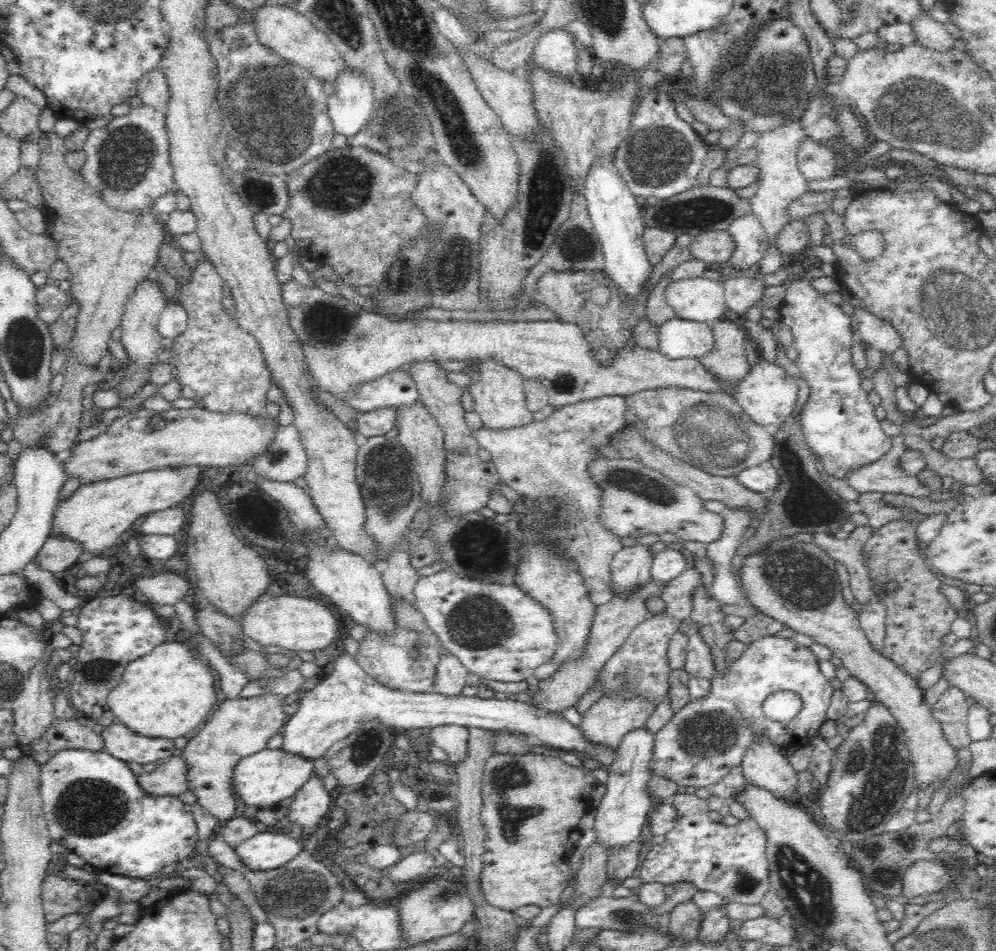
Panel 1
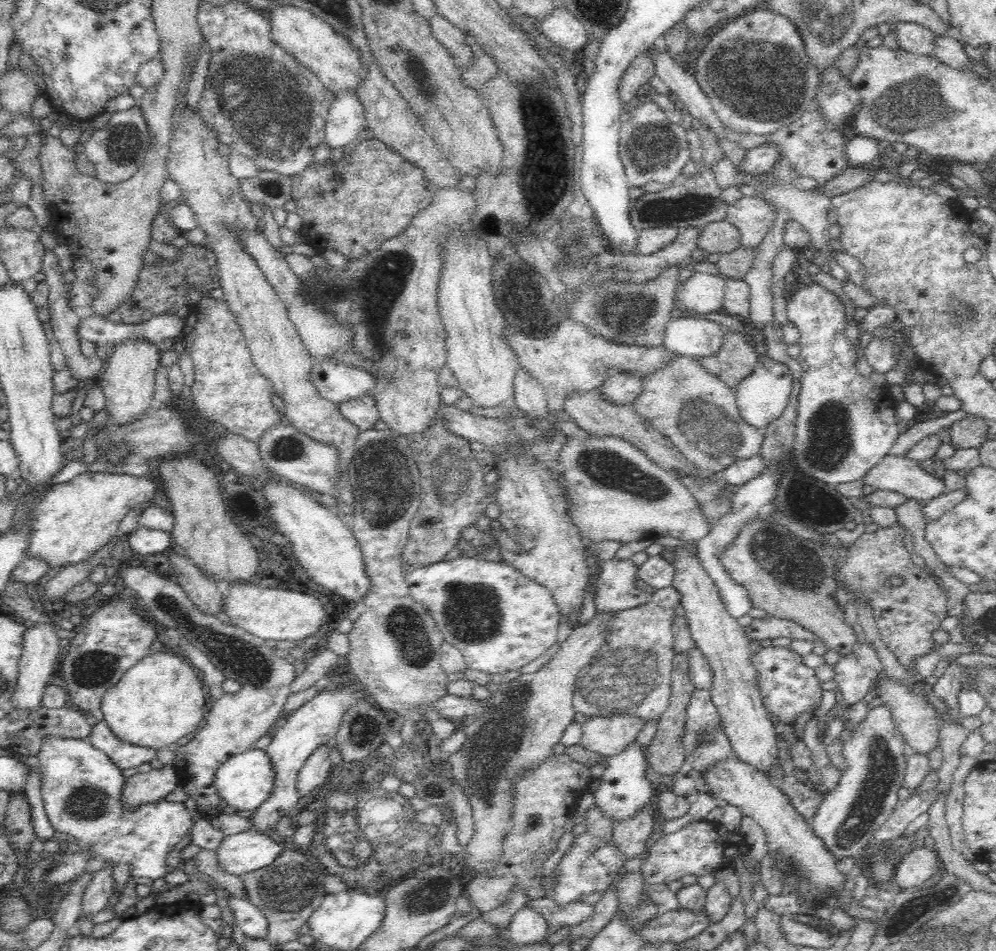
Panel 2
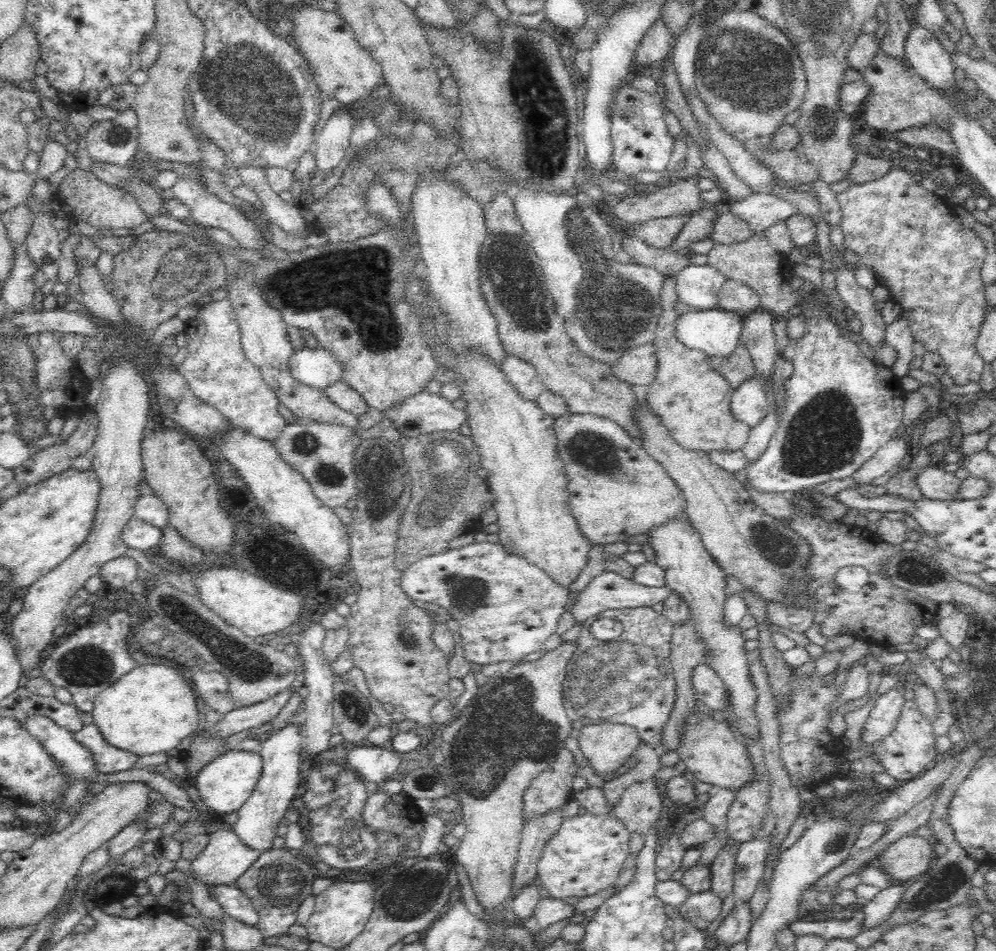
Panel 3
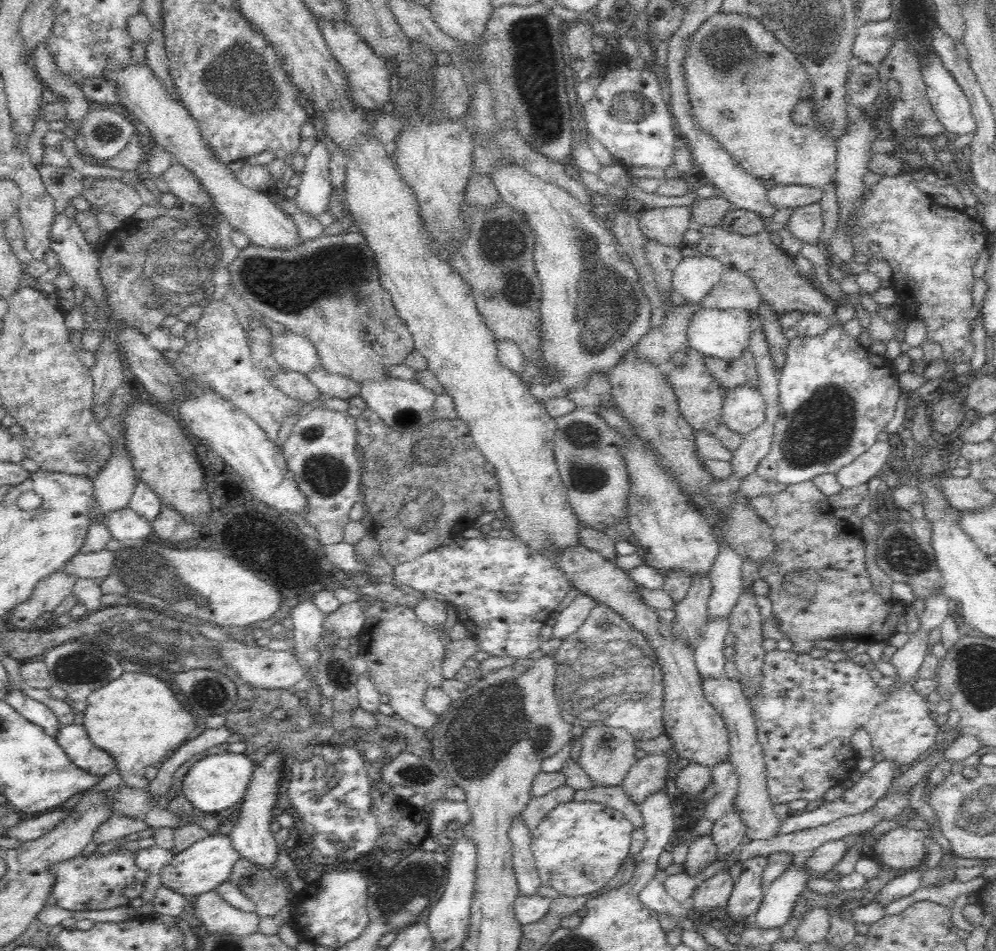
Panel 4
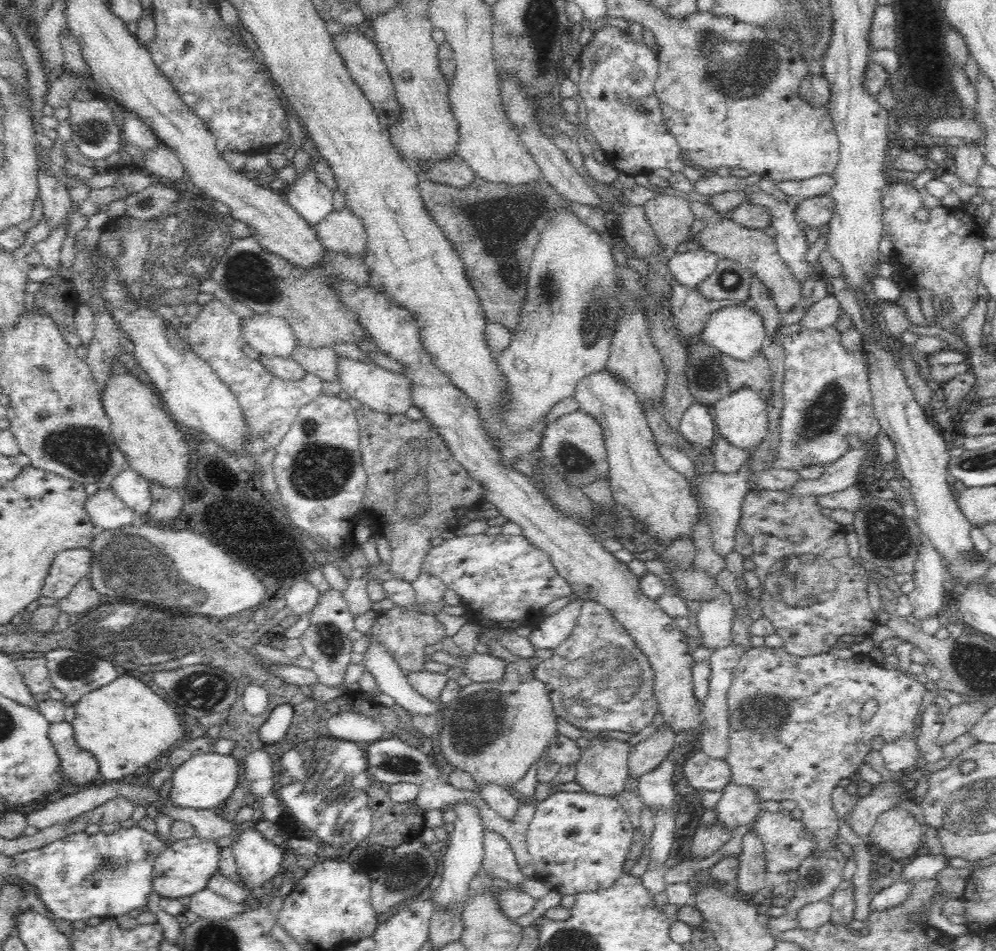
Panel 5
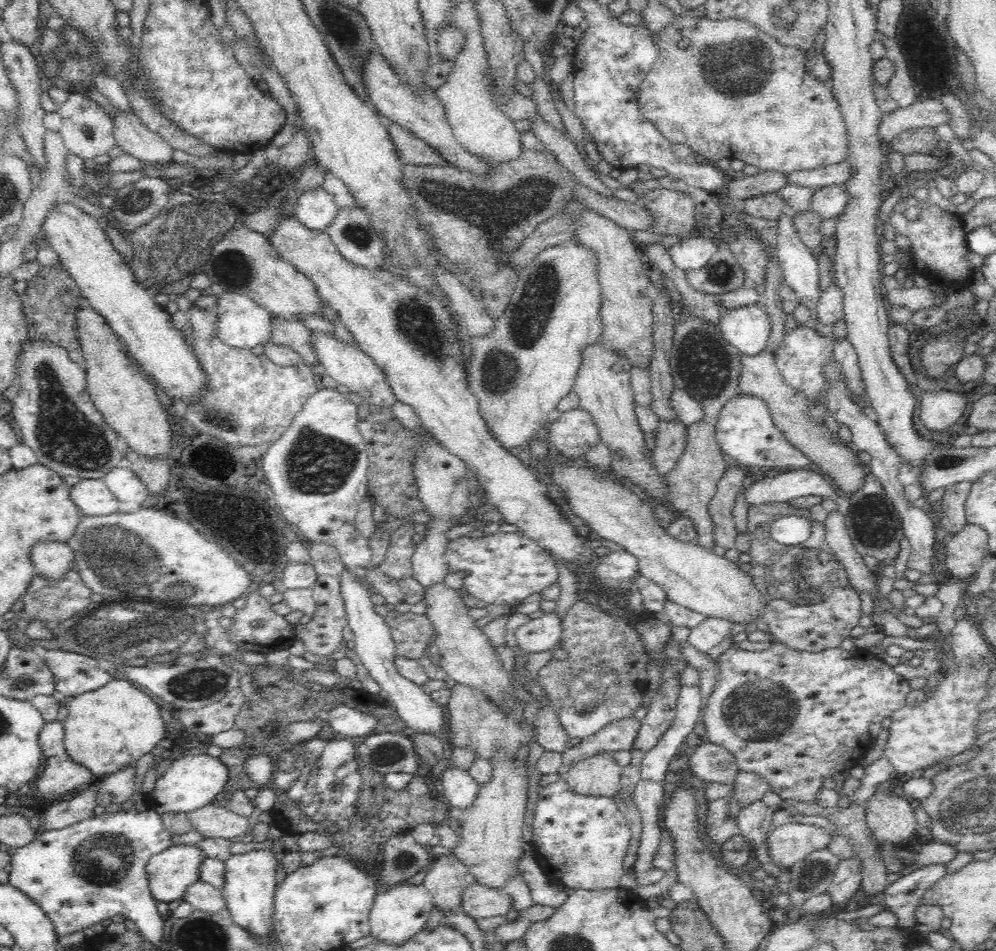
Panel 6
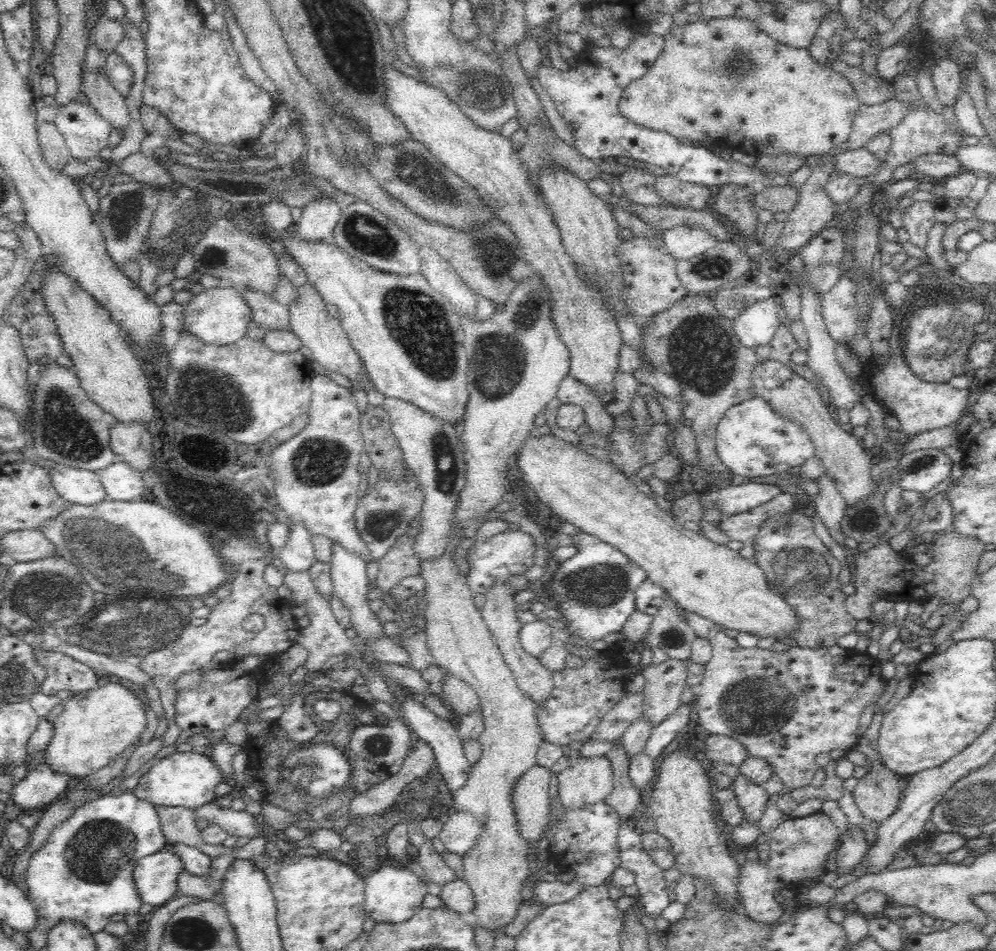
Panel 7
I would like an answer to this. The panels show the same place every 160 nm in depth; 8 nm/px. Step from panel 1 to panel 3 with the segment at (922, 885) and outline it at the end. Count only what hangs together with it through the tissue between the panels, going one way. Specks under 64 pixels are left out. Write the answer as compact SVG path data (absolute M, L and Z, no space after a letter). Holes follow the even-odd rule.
M904 836L880 852L877 857L893 882L907 884L932 866L936 859L934 843L920 836Z

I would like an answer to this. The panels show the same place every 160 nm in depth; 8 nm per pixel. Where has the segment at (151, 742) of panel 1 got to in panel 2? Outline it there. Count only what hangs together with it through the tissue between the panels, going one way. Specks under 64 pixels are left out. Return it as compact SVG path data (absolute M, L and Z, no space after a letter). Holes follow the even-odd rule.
M104 721L92 727L89 743L101 750L114 764L122 770L136 768L140 764L150 763L157 758L157 749L148 746L136 746L120 740Z

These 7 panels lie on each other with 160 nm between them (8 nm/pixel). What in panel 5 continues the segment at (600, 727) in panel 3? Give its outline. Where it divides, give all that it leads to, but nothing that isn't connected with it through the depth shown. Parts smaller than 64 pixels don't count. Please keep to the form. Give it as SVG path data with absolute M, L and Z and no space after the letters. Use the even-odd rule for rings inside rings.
M594 737L582 743L581 757L577 762L575 782L583 786L586 793L600 796L612 796L624 790L624 782L628 775L628 757L631 746L628 742L612 737Z

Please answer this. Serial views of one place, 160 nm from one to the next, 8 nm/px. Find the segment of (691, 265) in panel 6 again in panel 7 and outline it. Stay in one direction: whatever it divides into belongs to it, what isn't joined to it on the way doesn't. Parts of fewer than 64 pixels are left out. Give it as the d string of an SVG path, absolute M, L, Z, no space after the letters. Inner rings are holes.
M684 225L664 231L662 239L665 242L666 251L676 259L676 262L700 256L714 248L718 241L704 230Z

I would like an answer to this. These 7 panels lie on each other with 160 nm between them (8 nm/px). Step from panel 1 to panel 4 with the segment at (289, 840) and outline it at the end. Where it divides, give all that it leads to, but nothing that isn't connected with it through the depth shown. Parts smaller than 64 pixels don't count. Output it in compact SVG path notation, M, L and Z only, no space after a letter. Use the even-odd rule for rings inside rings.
M223 830L195 842L188 850L179 852L170 864L161 870L161 881L164 886L182 895L216 891L221 884L230 880L234 865L240 860L241 855L234 850L226 830Z

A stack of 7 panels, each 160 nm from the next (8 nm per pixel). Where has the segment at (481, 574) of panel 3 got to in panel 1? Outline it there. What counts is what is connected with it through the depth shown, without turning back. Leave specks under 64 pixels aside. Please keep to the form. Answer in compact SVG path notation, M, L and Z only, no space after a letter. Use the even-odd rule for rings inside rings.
M444 570L426 578L421 577L414 595L418 611L423 615L430 631L440 639L441 646L456 656L469 672L485 680L500 683L533 682L536 669L553 658L557 635L550 614L542 607L542 603L527 596L518 586L485 584Z

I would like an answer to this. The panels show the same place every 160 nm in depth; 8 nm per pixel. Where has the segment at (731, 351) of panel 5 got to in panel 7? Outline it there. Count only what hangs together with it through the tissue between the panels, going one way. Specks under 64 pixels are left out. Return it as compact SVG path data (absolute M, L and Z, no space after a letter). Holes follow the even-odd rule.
M772 296L754 303L730 321L740 343L754 350L758 346L769 345L783 318L780 306L776 305L775 296Z

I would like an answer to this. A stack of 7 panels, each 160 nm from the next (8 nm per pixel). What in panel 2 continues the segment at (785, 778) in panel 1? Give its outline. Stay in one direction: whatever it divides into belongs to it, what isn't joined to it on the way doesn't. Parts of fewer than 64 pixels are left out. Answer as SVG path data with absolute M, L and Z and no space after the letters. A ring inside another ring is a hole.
M671 548L666 554L670 556L676 569L671 586L682 598L682 611L686 611L685 620L689 625L689 632L695 646L704 653L709 662L712 673L709 689L711 698L723 724L722 729L734 749L734 756L762 771L762 774L770 780L771 772L780 767L779 738L774 729L775 725L766 715L766 709L760 699L756 673L750 663L752 652L748 649L749 640L745 636L745 628L726 611L717 587L698 557L693 558L686 550L677 551Z

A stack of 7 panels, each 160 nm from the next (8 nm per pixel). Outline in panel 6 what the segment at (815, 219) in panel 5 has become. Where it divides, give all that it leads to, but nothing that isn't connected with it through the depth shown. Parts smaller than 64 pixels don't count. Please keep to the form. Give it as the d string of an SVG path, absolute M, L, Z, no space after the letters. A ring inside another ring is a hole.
M832 185L813 192L810 210L822 222L842 214L847 203L848 198L844 186Z

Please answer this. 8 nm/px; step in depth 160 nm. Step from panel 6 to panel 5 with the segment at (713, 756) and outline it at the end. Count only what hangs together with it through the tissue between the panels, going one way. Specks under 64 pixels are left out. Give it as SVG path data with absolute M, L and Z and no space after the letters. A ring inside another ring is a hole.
M700 750L690 752L682 766L688 784L701 792L723 790L731 780L731 770L726 761L714 760Z

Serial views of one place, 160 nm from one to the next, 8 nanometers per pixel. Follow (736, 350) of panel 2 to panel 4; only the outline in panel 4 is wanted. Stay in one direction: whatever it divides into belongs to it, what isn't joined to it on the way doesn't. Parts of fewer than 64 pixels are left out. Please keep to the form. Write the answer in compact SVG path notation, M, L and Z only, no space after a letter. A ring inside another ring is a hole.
M747 349L739 358L730 361L706 357L705 363L713 377L726 389L755 383L756 365L752 354Z

